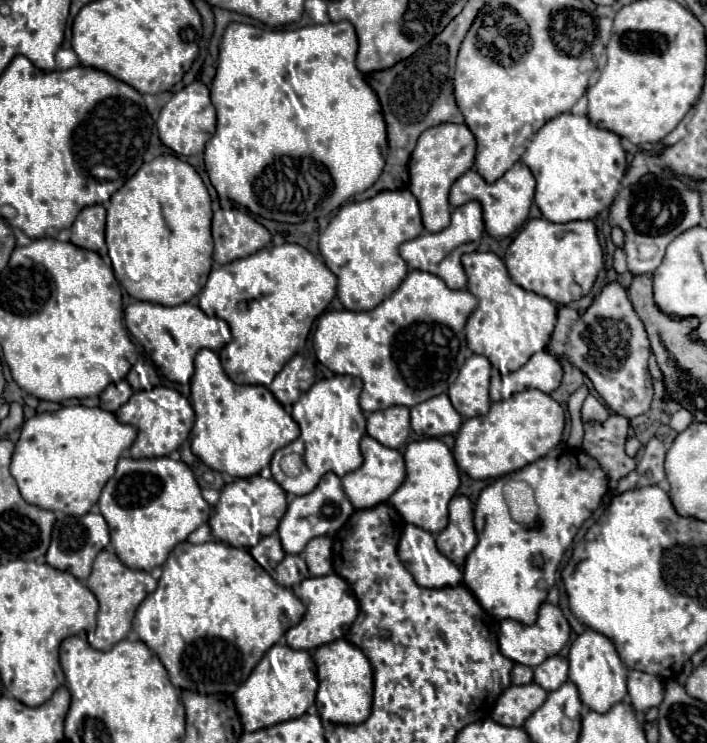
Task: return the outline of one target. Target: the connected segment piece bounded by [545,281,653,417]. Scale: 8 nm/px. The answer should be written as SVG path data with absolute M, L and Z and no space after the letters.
M619 281L605 285L585 313L561 305L553 337L545 351L559 359L565 357L573 367L585 373L601 399L605 399L605 405L617 415L637 417L649 409L653 399L653 385L647 369L651 345L645 325L641 325L641 317L637 317L629 301L629 291Z

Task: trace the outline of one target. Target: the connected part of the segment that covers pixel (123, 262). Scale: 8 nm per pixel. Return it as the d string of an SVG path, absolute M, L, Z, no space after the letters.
M159 155L155 157L153 161L149 163L143 163L139 167L139 171L119 189L111 195L111 205L107 207L107 247L109 247L109 257L111 257L111 263L113 263L113 271L115 271L115 277L119 281L119 285L135 299L139 301L149 301L149 303L159 303L159 305L181 305L181 303L187 303L191 297L195 297L205 281L207 281L207 275L211 271L211 265L213 265L213 239L211 239L211 199L207 189L205 189L205 183L201 181L199 173L185 161L177 159L175 155Z

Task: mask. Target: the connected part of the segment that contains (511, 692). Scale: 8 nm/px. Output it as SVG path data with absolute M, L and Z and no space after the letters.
M537 683L511 685L501 693L493 709L493 719L507 727L523 727L527 717L535 713L547 699L547 691Z

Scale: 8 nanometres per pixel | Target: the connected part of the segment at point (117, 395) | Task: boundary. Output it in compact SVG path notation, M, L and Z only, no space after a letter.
M126 380L120 381L118 384L111 383L103 393L101 393L101 409L105 411L117 411L123 403L126 403L133 389Z

